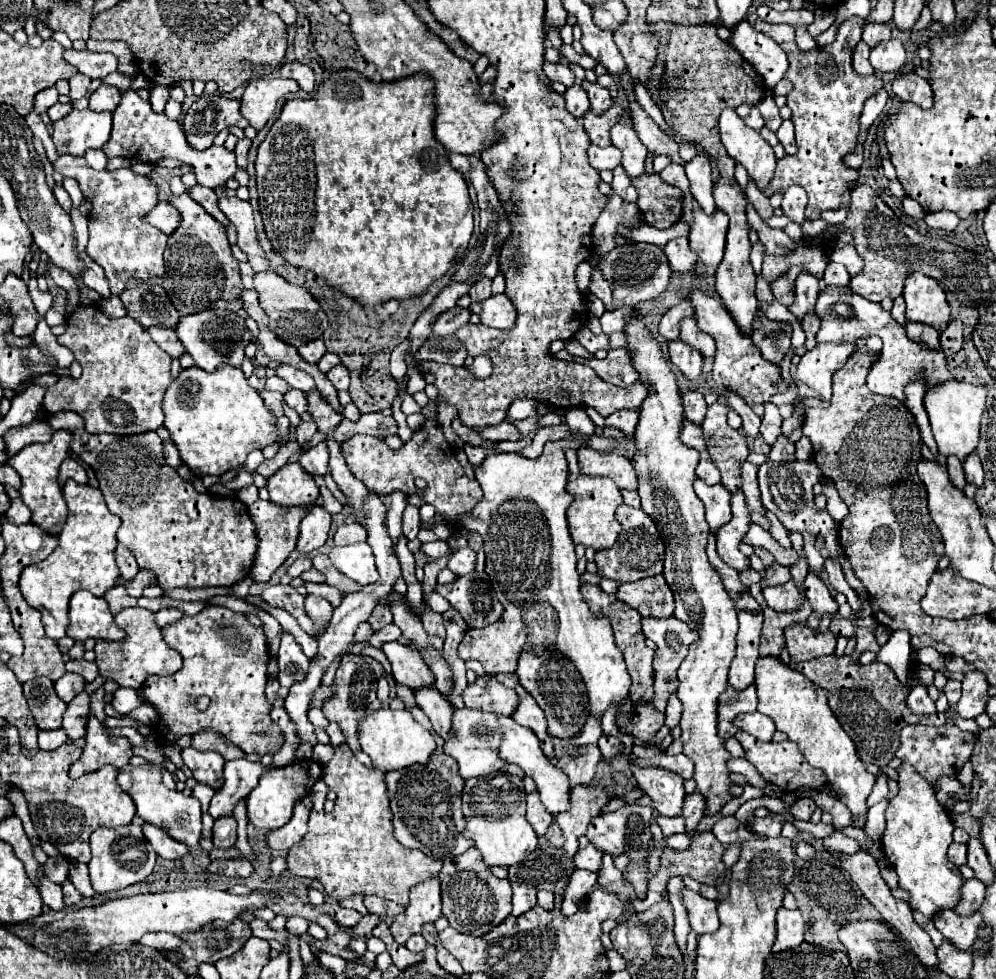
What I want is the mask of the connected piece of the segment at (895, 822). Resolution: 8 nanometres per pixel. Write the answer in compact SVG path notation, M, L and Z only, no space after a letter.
M908 763L898 767L900 791L890 799L886 809L886 831L882 847L900 879L900 889L910 893L908 905L926 917L934 917L942 909L954 909L960 901L960 887L964 883L956 865L946 857L952 843L954 823L948 819L944 807L936 801L932 785Z

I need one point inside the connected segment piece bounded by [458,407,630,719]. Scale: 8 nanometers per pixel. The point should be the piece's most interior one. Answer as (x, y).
(530, 556)

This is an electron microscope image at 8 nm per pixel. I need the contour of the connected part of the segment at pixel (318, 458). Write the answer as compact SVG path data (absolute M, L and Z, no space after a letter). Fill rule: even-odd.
M318 443L316 447L306 449L298 463L310 473L310 475L324 475L328 473L328 447L326 443Z

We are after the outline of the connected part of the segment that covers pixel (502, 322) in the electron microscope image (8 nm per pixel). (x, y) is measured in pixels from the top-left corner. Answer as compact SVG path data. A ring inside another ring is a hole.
M504 293L492 295L478 303L472 303L470 309L472 309L472 313L478 313L482 317L482 323L488 327L510 329L516 321L516 309Z

